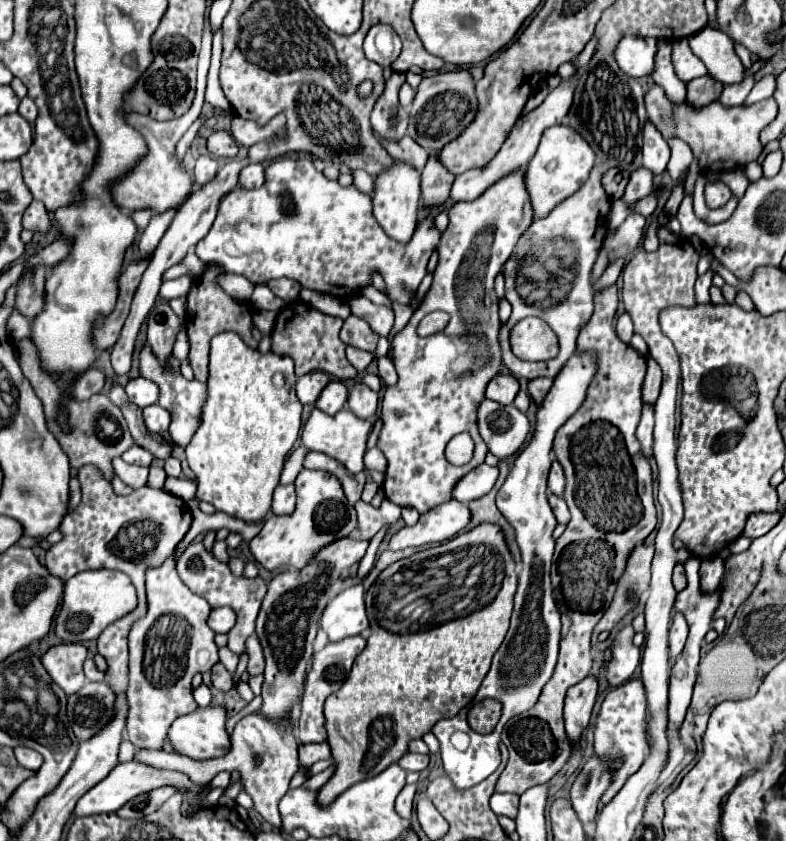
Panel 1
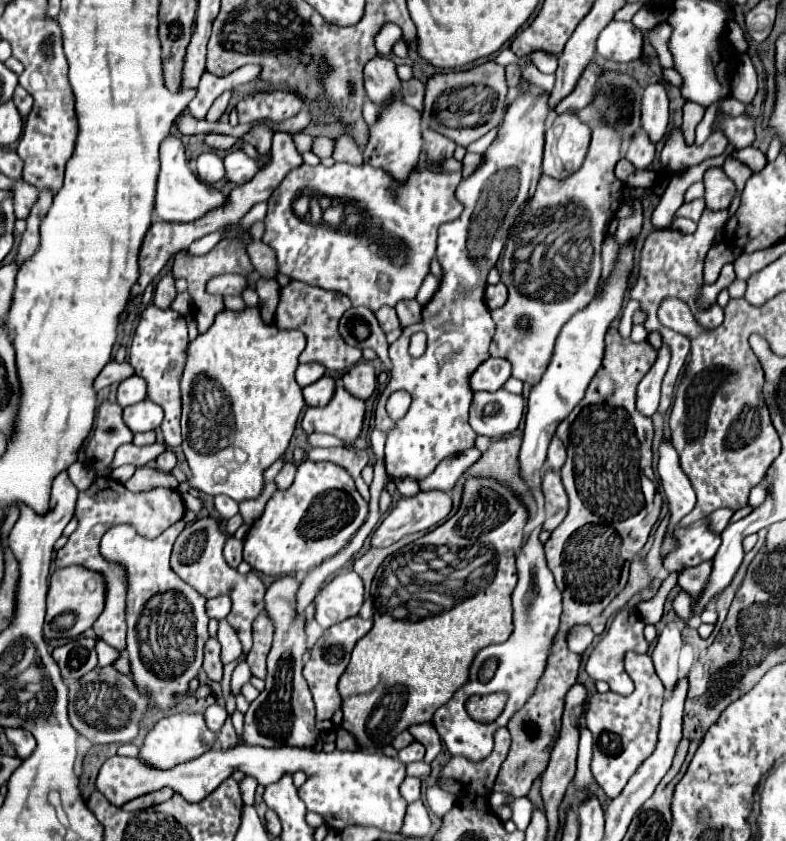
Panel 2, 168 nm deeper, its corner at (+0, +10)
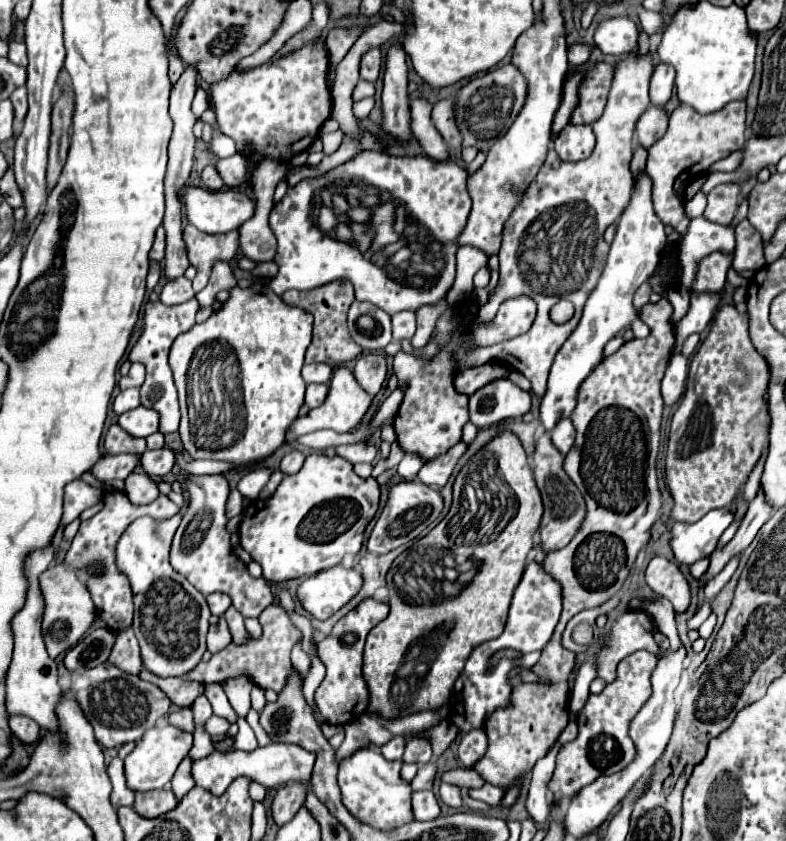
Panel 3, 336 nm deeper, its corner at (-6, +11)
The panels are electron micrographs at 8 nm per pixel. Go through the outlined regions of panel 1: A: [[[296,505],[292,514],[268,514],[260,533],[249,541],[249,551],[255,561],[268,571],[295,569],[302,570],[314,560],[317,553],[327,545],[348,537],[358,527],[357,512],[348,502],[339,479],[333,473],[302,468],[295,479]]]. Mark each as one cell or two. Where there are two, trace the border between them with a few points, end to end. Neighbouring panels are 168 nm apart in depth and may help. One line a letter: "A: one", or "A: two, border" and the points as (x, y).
A: one

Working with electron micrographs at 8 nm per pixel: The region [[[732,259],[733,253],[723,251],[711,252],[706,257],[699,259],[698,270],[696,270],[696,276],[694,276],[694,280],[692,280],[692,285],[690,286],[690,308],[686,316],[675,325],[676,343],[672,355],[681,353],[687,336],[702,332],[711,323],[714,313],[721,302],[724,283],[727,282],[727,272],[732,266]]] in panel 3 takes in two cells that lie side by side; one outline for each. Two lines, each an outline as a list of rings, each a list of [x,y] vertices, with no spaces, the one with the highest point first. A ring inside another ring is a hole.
[[[715,251],[702,257],[698,262],[696,276],[692,280],[690,292],[721,293],[727,282],[727,272],[732,266],[733,253]]]
[[[722,292],[691,293],[688,313],[675,325],[676,343],[672,355],[681,353],[687,336],[700,333],[708,327],[721,302],[722,294]]]

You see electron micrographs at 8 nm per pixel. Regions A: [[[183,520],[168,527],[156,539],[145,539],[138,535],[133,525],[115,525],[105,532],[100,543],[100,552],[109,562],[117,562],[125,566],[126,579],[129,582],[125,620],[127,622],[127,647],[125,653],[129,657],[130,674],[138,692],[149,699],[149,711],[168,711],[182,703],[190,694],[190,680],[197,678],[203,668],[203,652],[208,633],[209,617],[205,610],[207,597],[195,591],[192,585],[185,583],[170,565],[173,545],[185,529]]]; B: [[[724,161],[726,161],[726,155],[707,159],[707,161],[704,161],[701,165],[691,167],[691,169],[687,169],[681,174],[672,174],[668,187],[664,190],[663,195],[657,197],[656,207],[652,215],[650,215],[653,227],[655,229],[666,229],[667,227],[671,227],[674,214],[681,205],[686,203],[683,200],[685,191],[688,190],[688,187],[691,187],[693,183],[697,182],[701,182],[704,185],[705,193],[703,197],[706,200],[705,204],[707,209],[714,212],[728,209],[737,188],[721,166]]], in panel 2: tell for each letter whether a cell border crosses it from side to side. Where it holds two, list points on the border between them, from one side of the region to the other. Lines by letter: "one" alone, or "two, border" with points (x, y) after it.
A: one
B: two, border (720, 166), (708, 167), (702, 173), (701, 181)

